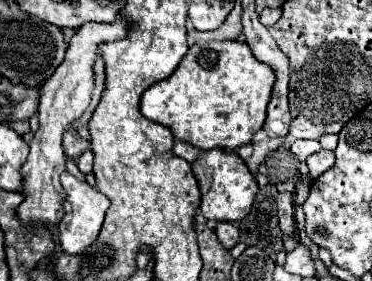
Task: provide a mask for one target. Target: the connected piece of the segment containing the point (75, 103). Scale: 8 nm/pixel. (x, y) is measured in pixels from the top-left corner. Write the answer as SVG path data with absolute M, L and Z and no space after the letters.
M118 18L112 24L102 24L102 22L86 22L76 30L76 34L70 38L66 56L62 64L56 68L52 78L48 78L42 84L42 96L40 96L40 128L34 134L30 142L30 154L28 160L22 164L22 188L20 194L24 196L24 202L18 206L18 218L22 224L28 224L30 228L36 224L42 226L56 226L60 224L64 216L62 200L64 200L64 190L60 186L60 174L64 172L64 162L66 154L62 148L62 136L68 126L76 118L84 114L88 108L88 102L92 100L92 84L94 84L94 62L100 54L100 44L108 40L122 40L130 34L130 24L124 18Z

